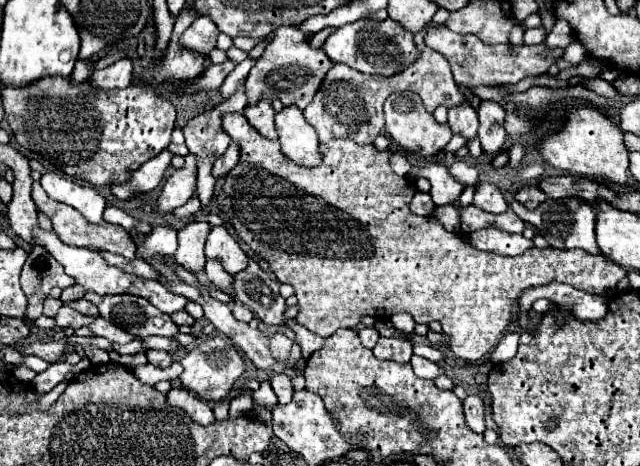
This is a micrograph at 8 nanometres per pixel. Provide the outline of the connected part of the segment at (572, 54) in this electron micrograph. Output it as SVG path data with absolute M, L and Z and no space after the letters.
M574 39L568 47L566 47L566 55L564 55L564 60L573 65L579 64L582 61L585 61L590 53L588 53L588 49L578 41L578 39Z

